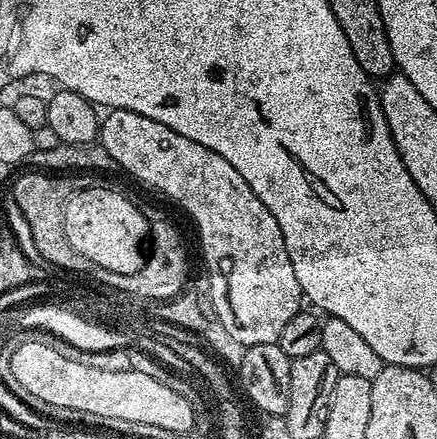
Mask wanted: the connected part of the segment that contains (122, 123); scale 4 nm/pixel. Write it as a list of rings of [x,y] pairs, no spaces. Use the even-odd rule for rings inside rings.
[[[108,110],[102,116],[99,124],[98,142],[109,153],[109,157],[113,157],[116,168],[124,167],[133,178],[140,179],[141,182],[148,183],[151,187],[156,187],[161,194],[168,195],[173,202],[180,203],[191,214],[192,221],[199,226],[199,243],[203,246],[203,259],[207,262],[208,273],[211,274],[209,292],[213,297],[213,309],[219,323],[229,329],[229,337],[237,337],[247,348],[253,345],[278,343],[281,332],[285,330],[285,324],[301,310],[305,300],[301,285],[297,285],[297,273],[293,273],[293,261],[289,261],[289,249],[285,249],[285,237],[281,237],[281,225],[277,225],[277,217],[273,217],[273,213],[269,213],[269,209],[265,209],[265,205],[259,200],[257,193],[253,193],[253,189],[249,189],[245,177],[241,177],[241,173],[237,173],[237,169],[233,169],[233,165],[229,165],[229,161],[225,161],[225,157],[213,153],[213,149],[205,149],[205,145],[197,145],[197,141],[189,141],[189,137],[181,137],[181,133],[173,133],[173,129],[169,129],[169,125],[161,125],[161,121],[153,121],[153,117],[141,117],[141,113]]]

